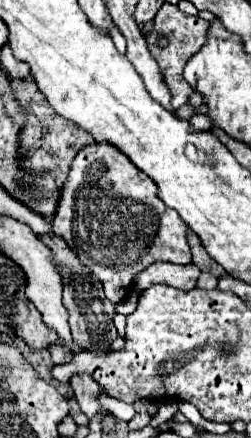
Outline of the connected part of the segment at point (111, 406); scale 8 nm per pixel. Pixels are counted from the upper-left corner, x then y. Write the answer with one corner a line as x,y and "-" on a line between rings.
102,396
100,398
104,410
112,412
116,418
124,420
124,422
130,422
134,418
134,406
132,404
126,404
126,402
120,402
120,400
114,400
110,396

